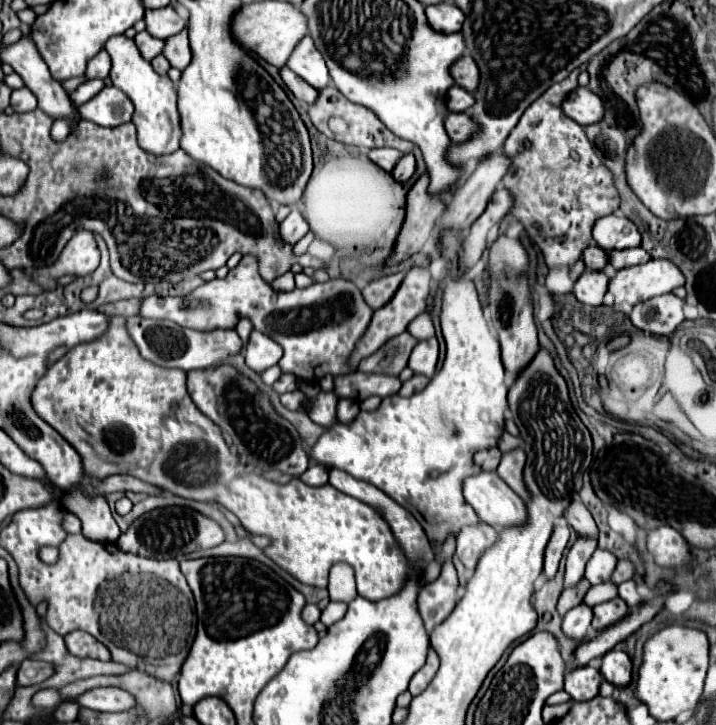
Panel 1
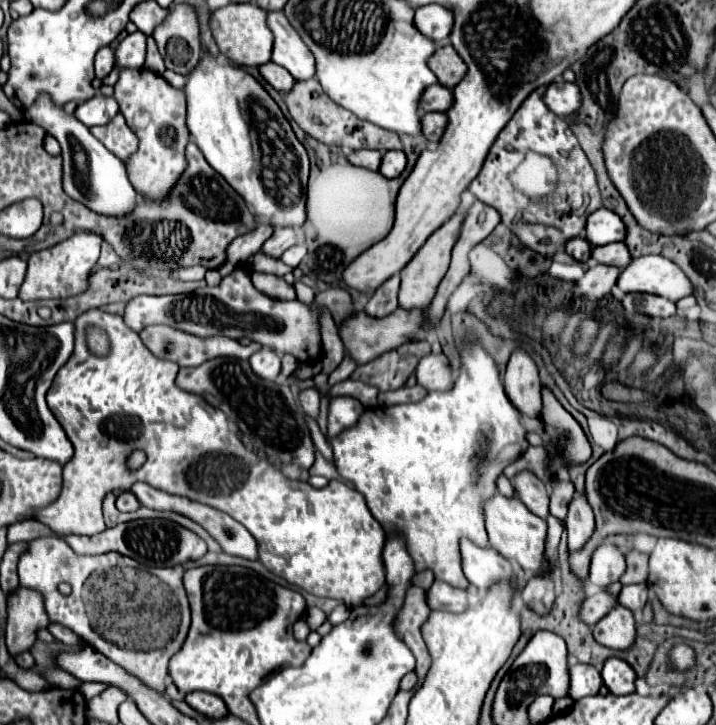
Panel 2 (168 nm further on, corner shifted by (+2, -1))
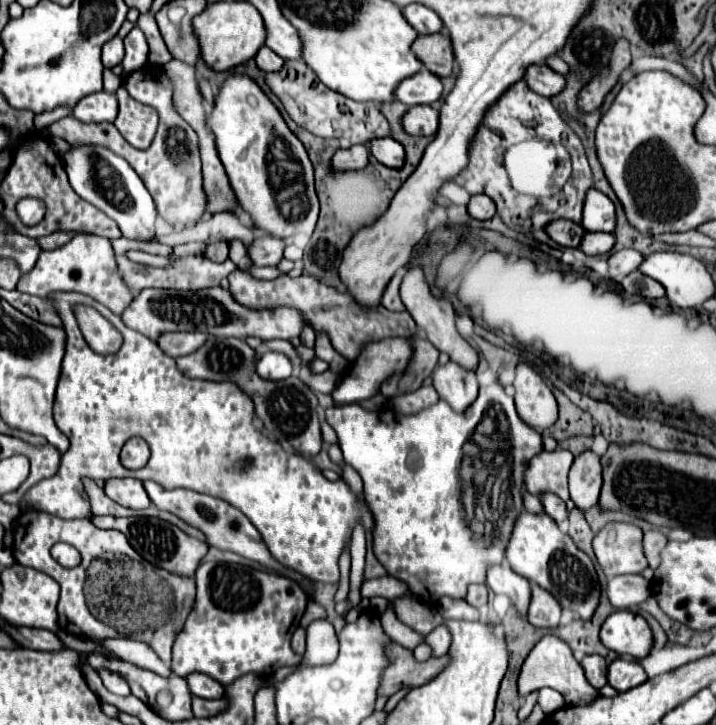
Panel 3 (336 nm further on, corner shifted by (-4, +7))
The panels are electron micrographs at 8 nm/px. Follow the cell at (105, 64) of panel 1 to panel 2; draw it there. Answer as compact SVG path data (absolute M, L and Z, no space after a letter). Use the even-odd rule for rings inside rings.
M103 47L97 51L95 55L95 75L97 79L103 79L109 75L109 71L113 69L115 65L115 53L111 47Z

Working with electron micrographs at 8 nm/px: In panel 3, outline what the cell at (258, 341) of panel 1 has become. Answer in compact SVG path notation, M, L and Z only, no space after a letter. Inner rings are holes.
M267 351L261 355L259 363L257 363L257 373L261 373L261 377L271 379L271 381L281 381L285 377L291 375L291 361L289 357L275 353L275 351Z

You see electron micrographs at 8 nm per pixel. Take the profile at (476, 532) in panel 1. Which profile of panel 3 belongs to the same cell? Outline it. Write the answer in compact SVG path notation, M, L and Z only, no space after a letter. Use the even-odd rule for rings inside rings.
M509 563L489 565L489 567L487 567L487 585L489 585L495 593L505 593L505 595L509 595L521 615L527 613L529 597L531 597L529 581L527 581L525 577L517 575L517 573L509 567Z

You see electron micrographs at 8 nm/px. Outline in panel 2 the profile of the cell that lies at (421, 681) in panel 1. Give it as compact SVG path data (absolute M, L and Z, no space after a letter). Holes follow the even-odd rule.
M413 587L413 589L407 589L403 607L399 609L395 625L393 625L395 635L401 641L405 641L405 645L415 655L415 661L417 661L415 671L417 671L419 683L425 679L425 673L431 667L431 657L429 657L425 641L421 637L421 625L425 623L429 613L431 613L431 609L425 605L425 591L419 587Z

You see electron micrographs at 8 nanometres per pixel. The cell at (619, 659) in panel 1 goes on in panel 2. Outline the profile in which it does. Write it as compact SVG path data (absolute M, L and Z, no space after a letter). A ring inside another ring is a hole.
M611 657L605 661L605 667L601 671L603 683L607 685L607 689L613 695L629 695L635 691L635 671L629 663L625 663L623 659Z

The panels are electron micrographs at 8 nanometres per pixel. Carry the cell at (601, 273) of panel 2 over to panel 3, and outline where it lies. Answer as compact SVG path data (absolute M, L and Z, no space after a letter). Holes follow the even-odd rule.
M623 249L623 251L615 251L609 259L609 277L615 279L617 275L627 275L631 271L637 269L637 265L641 265L643 255L639 255L635 249Z

